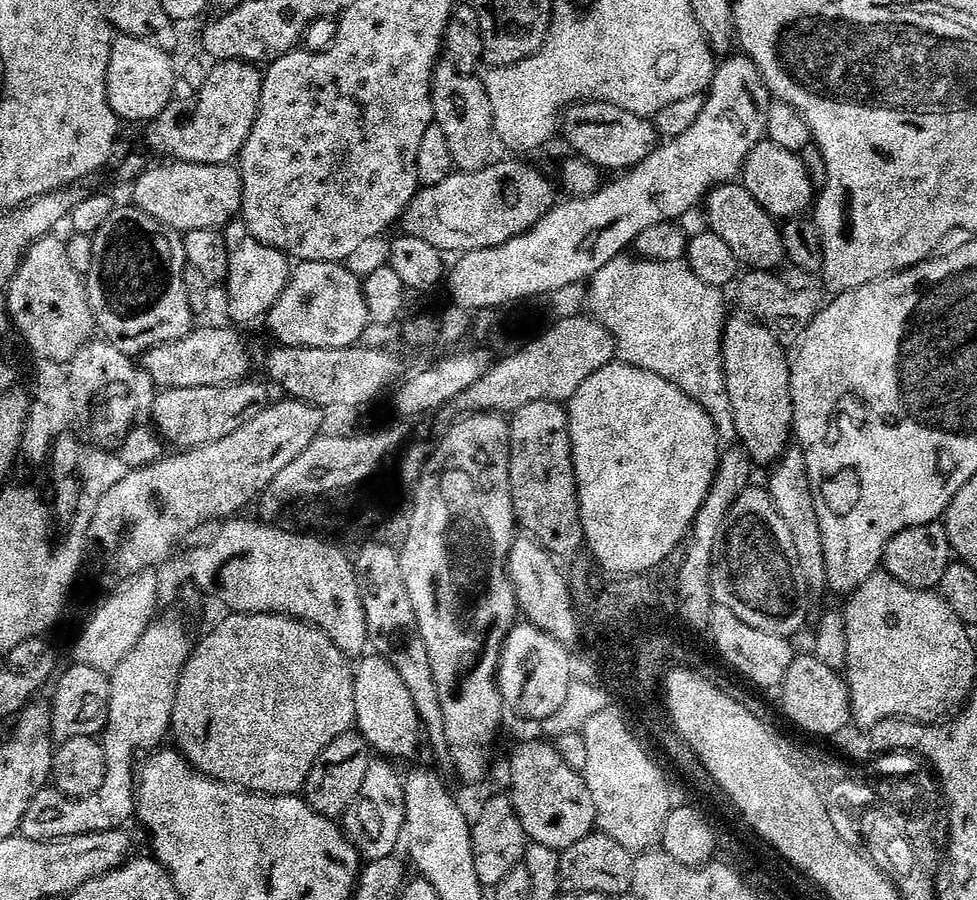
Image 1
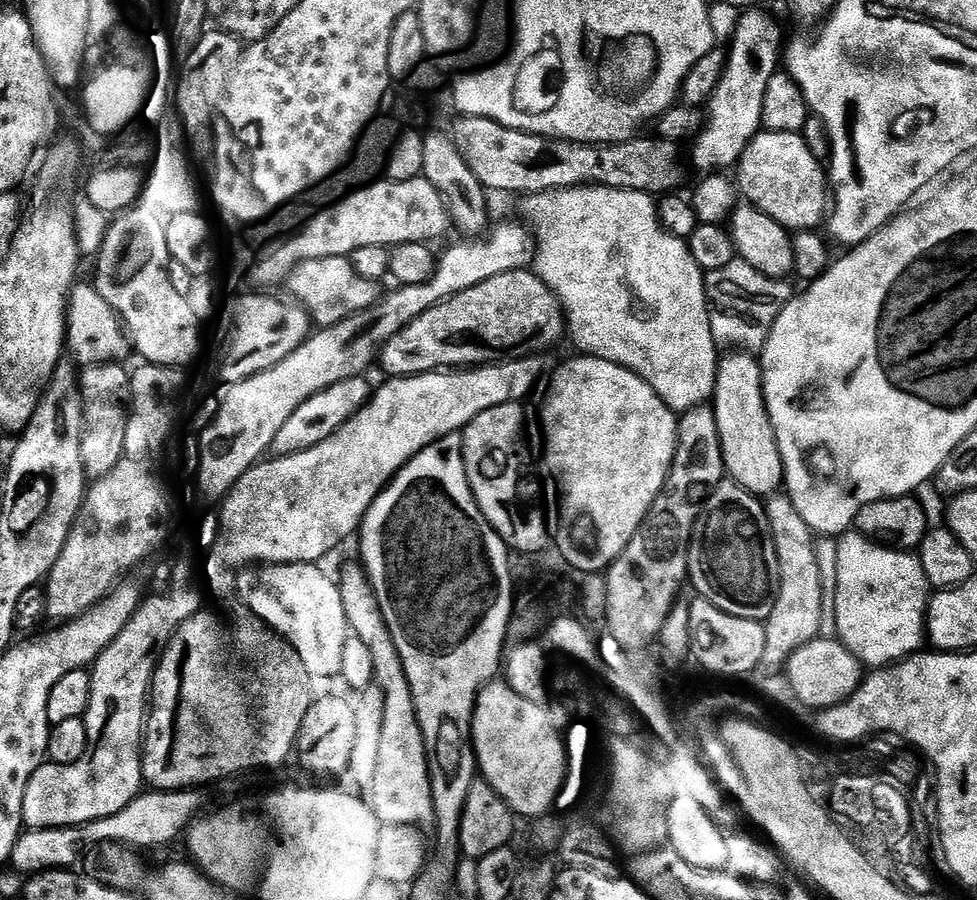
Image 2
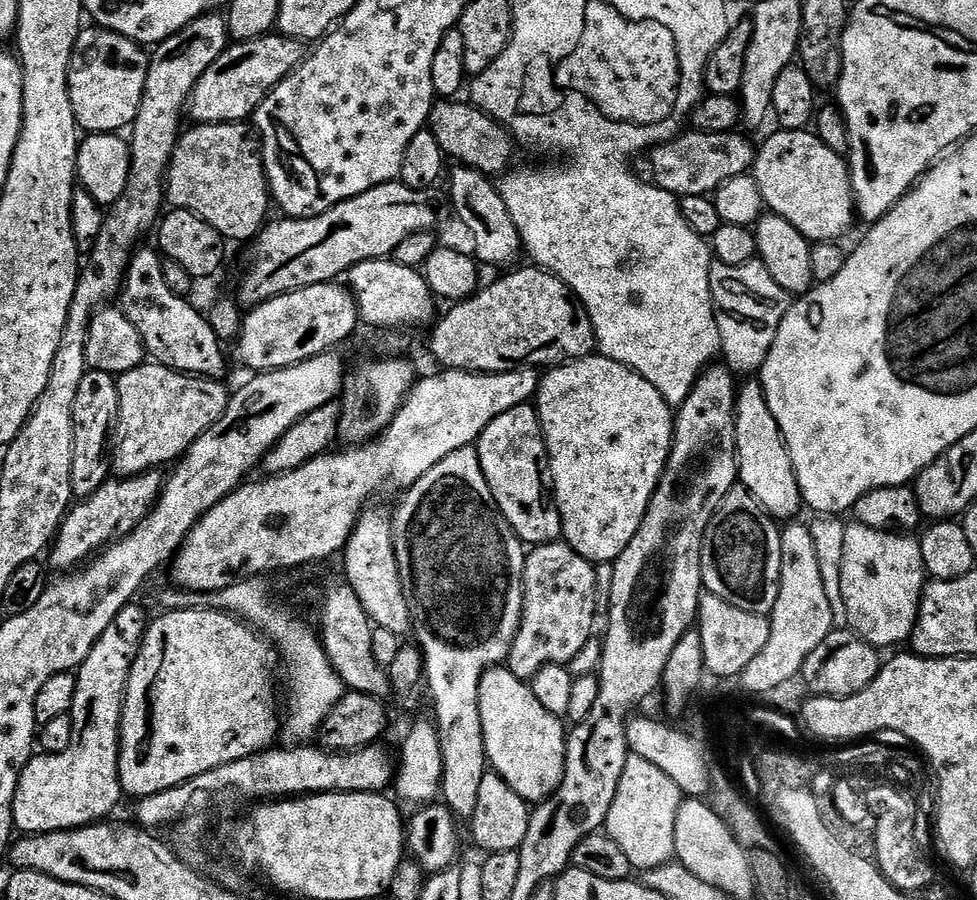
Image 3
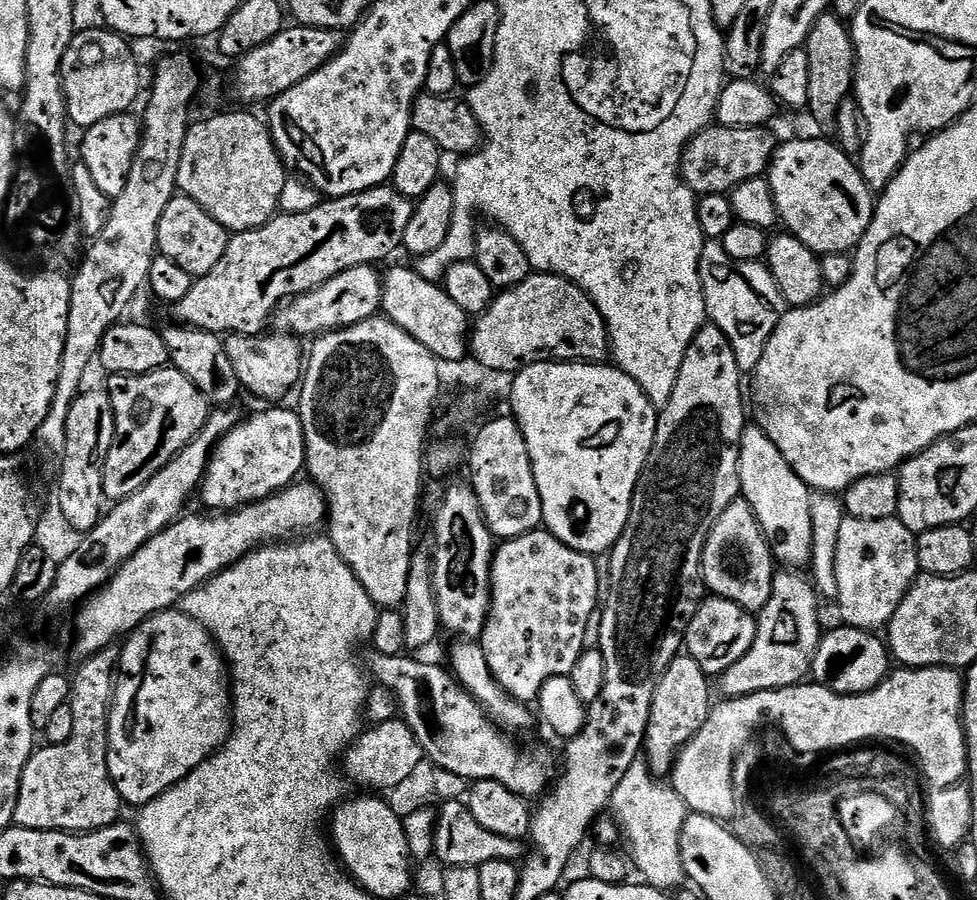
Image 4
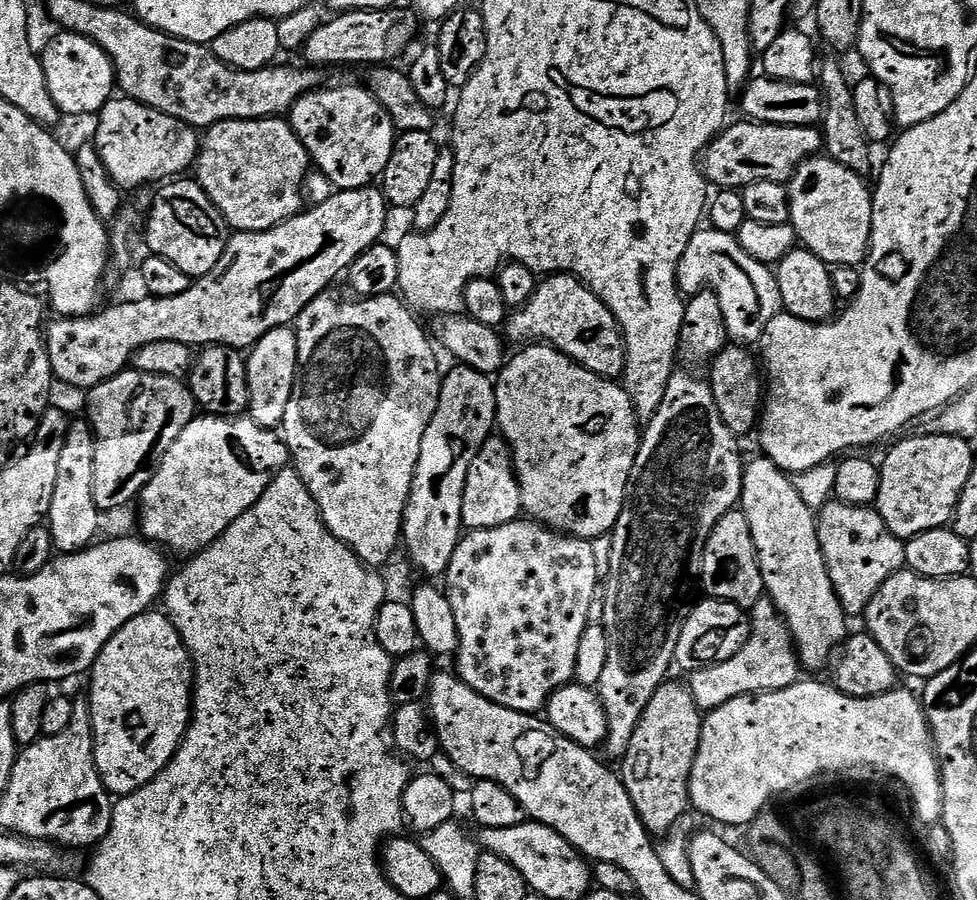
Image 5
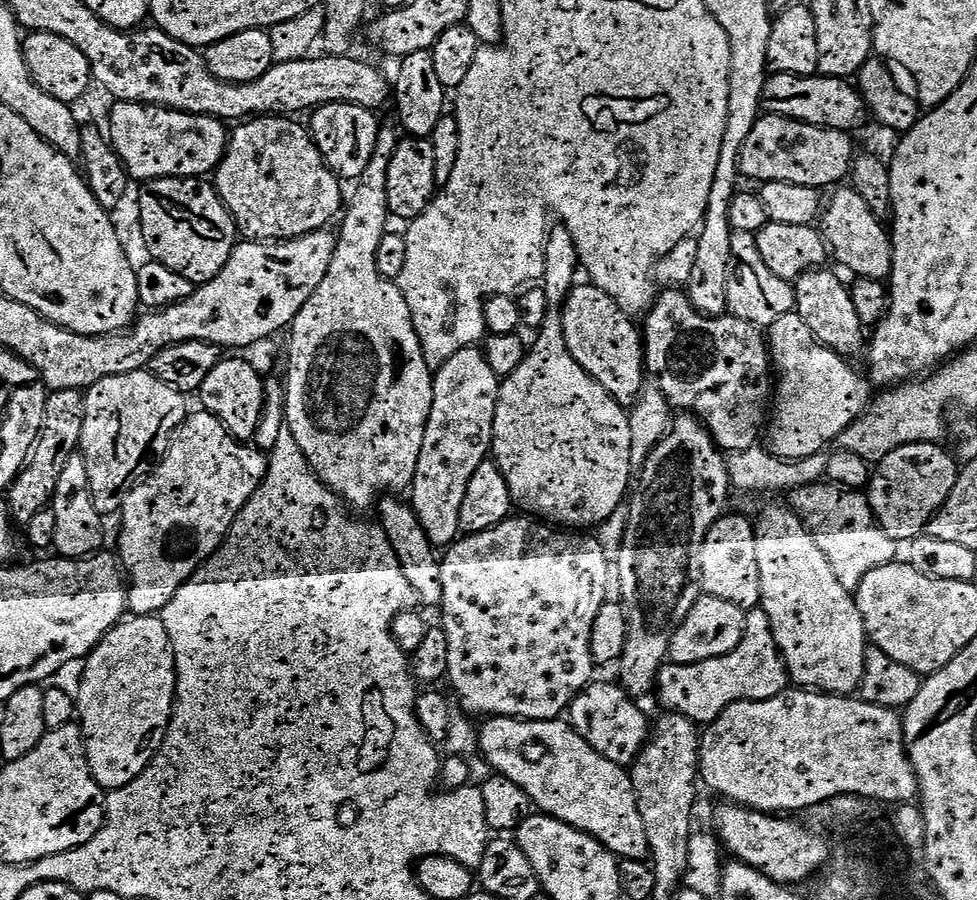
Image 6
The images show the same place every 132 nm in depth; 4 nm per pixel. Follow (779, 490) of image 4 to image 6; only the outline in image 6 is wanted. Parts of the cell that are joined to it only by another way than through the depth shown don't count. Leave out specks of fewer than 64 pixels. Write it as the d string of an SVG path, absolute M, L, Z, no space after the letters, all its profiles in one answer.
M791 507L768 508L756 528L758 546L758 574L762 582L760 602L763 612L770 618L776 647L784 657L789 677L796 680L801 689L819 690L834 696L855 693L862 682L866 633L862 614L858 610L853 593L847 592L838 582L826 554L818 550L816 537L806 527L805 521Z

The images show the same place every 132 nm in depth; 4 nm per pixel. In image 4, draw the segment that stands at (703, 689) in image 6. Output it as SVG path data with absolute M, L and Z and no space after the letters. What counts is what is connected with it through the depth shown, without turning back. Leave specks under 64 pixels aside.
M777 571L770 602L766 602L758 614L754 646L719 677L718 684L725 697L749 696L771 688L789 688L801 683L811 673L812 659L822 635L821 601L811 579L807 575L799 576L796 572L799 571Z

